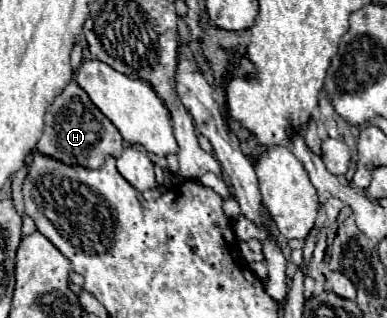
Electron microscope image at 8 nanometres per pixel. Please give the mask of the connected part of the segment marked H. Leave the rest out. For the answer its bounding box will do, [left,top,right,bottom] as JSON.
[37,82,123,170]

